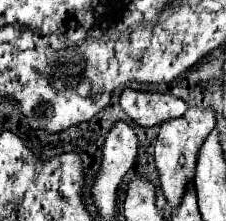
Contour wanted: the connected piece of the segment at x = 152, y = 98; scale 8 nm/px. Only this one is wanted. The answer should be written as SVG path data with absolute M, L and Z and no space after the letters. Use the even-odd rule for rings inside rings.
M125 89L121 93L121 107L137 125L153 127L167 119L181 117L189 105L179 97L173 97L171 93Z

